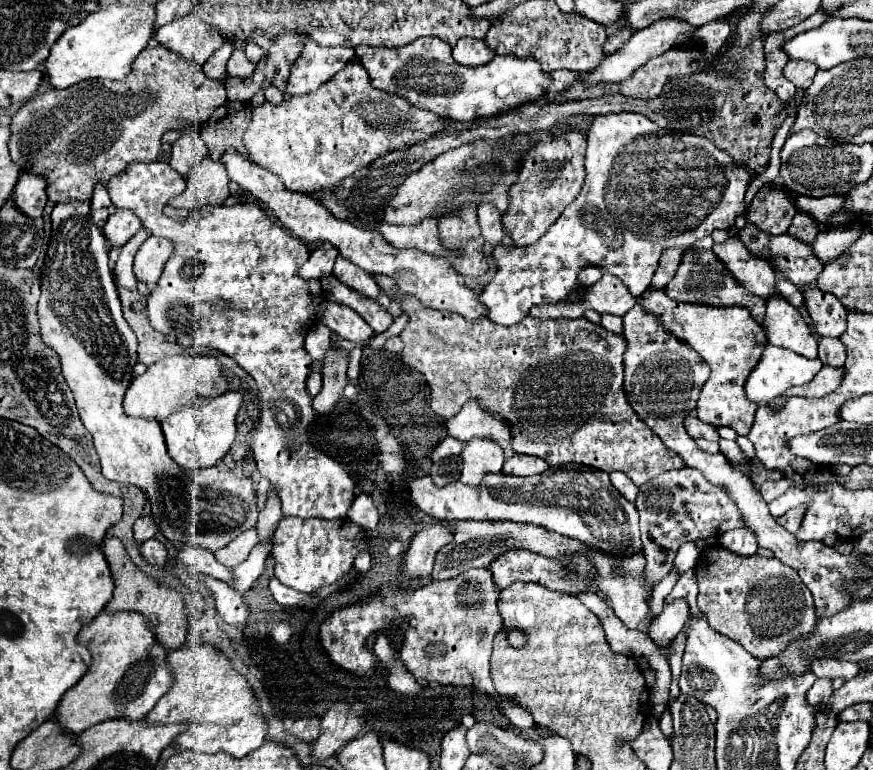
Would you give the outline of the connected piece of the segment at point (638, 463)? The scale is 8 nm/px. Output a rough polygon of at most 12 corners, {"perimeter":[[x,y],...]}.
{"perimeter":[[428,309],[402,361],[436,415],[468,399],[514,453],[624,471],[684,467],[628,407],[622,335],[584,317]]}

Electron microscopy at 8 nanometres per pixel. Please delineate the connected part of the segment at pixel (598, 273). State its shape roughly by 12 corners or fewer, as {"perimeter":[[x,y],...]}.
{"perimeter":[[584,267],[578,273],[578,283],[592,285],[602,279],[604,271],[596,267]]}

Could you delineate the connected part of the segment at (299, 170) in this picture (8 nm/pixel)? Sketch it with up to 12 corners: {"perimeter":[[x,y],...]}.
{"perimeter":[[362,65],[252,109],[252,161],[338,187],[452,125]]}

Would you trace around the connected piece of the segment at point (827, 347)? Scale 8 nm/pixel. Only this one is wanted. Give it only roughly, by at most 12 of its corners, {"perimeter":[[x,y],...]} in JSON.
{"perimeter":[[818,339],[818,357],[826,365],[842,367],[846,349],[840,339]]}

